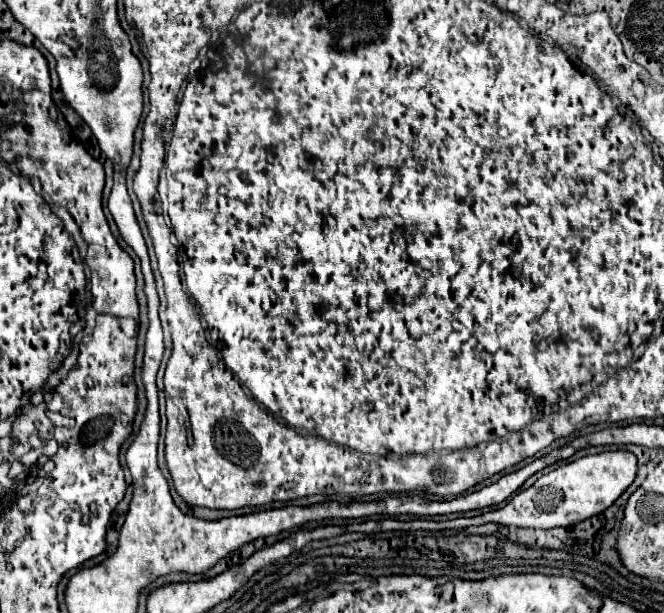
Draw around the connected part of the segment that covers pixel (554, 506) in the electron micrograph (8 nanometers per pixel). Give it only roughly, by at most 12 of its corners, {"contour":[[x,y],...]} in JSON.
{"contour":[[627,450],[543,474],[473,518],[381,522],[381,530],[463,530],[487,522],[569,528],[607,510],[635,480]]}

